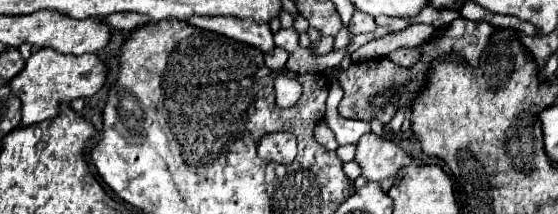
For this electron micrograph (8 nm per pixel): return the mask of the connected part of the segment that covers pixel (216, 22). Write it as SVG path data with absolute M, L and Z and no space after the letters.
M194 17L188 23L200 29L208 29L220 35L226 35L230 39L236 39L240 43L252 45L254 49L266 53L274 51L274 39L268 25L258 25L252 19L234 19L234 17Z

